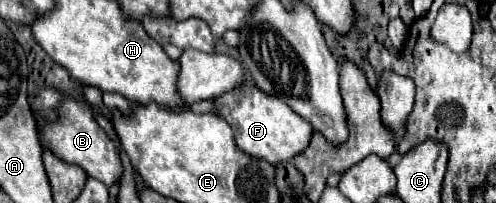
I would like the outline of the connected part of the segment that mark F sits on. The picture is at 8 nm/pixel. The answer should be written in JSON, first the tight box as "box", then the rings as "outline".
{"box":[215,84,313,164],"outline":[[[251,84],[239,86],[229,94],[215,98],[215,108],[217,114],[223,116],[235,130],[237,146],[245,154],[263,158],[271,164],[279,164],[295,158],[295,154],[301,154],[309,146],[313,136],[313,126],[307,120],[299,118],[283,100],[269,98],[257,86]]]}

